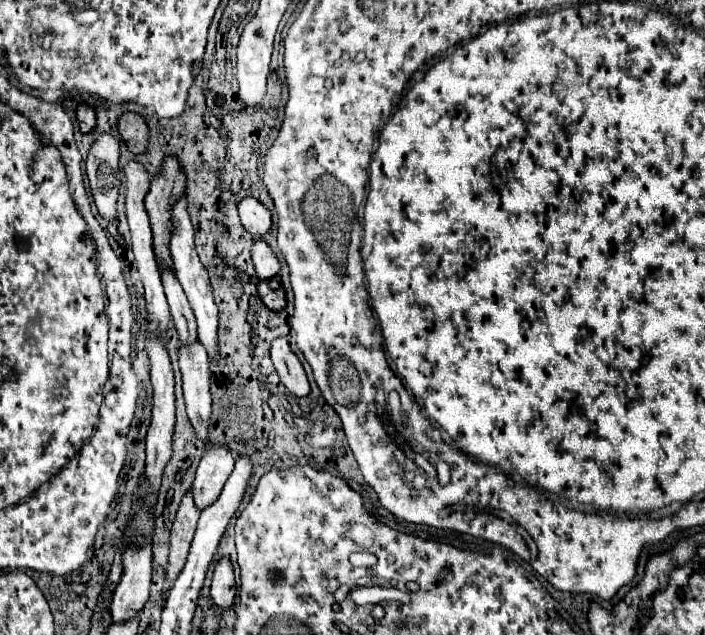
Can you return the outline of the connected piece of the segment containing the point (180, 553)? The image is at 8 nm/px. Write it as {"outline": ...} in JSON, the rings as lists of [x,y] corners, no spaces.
{"outline":[[[188,490],[180,502],[176,520],[172,524],[172,538],[170,538],[170,566],[168,566],[168,576],[166,576],[166,584],[164,590],[170,590],[170,586],[174,584],[176,576],[180,574],[180,570],[186,564],[186,556],[192,544],[192,536],[196,532],[196,522],[200,516],[200,508],[196,506],[194,498],[192,498],[192,490]]]}

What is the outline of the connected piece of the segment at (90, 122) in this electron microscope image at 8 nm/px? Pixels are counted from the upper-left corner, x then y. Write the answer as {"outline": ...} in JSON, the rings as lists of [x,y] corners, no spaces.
{"outline":[[[86,104],[78,106],[76,118],[78,118],[78,124],[80,124],[82,132],[90,132],[94,128],[94,124],[96,124],[96,112],[94,112],[94,108],[90,108]]]}

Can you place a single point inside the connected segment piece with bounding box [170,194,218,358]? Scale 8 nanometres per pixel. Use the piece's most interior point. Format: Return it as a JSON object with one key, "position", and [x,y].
{"position":[191,274]}

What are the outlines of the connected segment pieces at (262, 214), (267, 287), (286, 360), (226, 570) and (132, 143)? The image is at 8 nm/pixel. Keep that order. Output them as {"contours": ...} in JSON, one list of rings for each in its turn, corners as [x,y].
{"contours":[[[[244,198],[238,204],[238,212],[240,212],[240,222],[242,226],[254,234],[254,236],[262,236],[270,230],[272,226],[272,218],[270,212],[266,210],[266,206],[256,200],[256,198]]],[[[274,276],[270,280],[258,282],[258,296],[264,302],[266,308],[272,308],[274,312],[280,312],[286,306],[286,294],[280,284],[280,276]]],[[[276,338],[272,342],[272,362],[274,368],[282,380],[282,384],[296,396],[308,396],[310,384],[306,378],[306,372],[298,360],[298,356],[290,350],[290,344],[286,338]]],[[[220,558],[216,562],[216,570],[212,576],[210,586],[210,598],[220,608],[230,608],[236,596],[236,582],[234,582],[234,570],[230,558]]],[[[124,112],[118,120],[118,132],[120,132],[120,138],[126,142],[130,152],[134,152],[134,154],[146,152],[148,126],[140,114]]]]}

